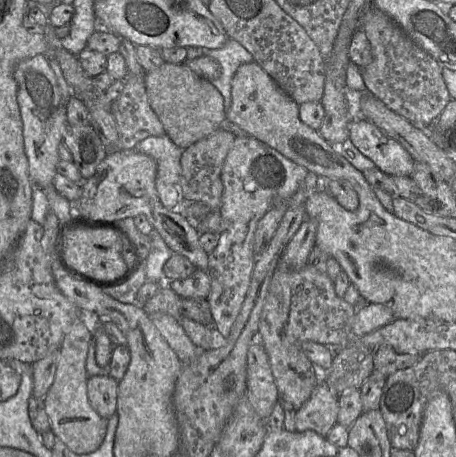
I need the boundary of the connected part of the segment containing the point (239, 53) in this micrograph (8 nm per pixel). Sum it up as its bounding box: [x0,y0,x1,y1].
[204,38,253,116]

